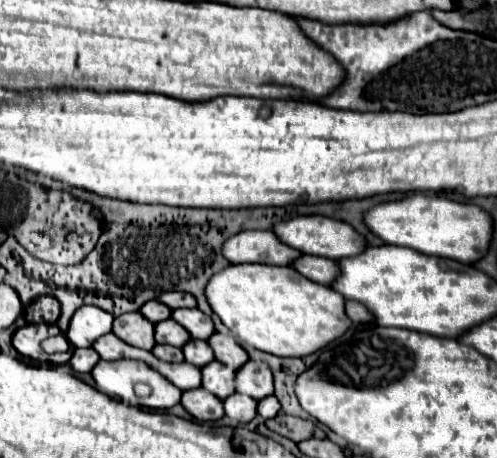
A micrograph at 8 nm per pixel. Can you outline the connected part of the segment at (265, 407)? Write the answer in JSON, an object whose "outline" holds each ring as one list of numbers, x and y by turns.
{"outline":[[266,396,258,402,258,414,262,418,274,418,278,414,278,410,280,410,280,402,276,396]]}

